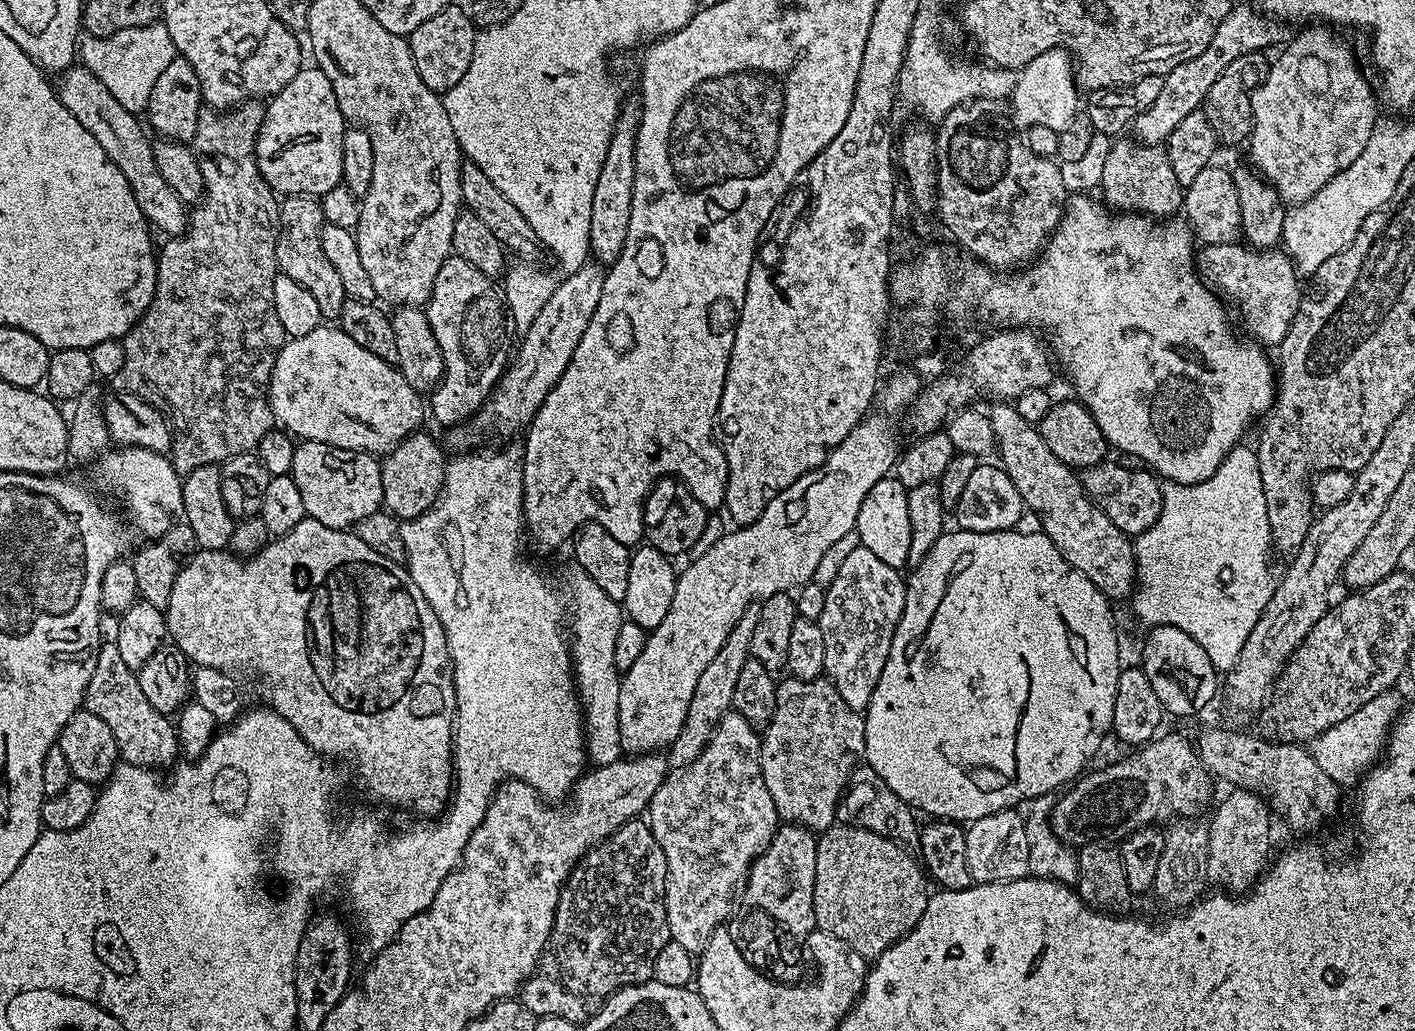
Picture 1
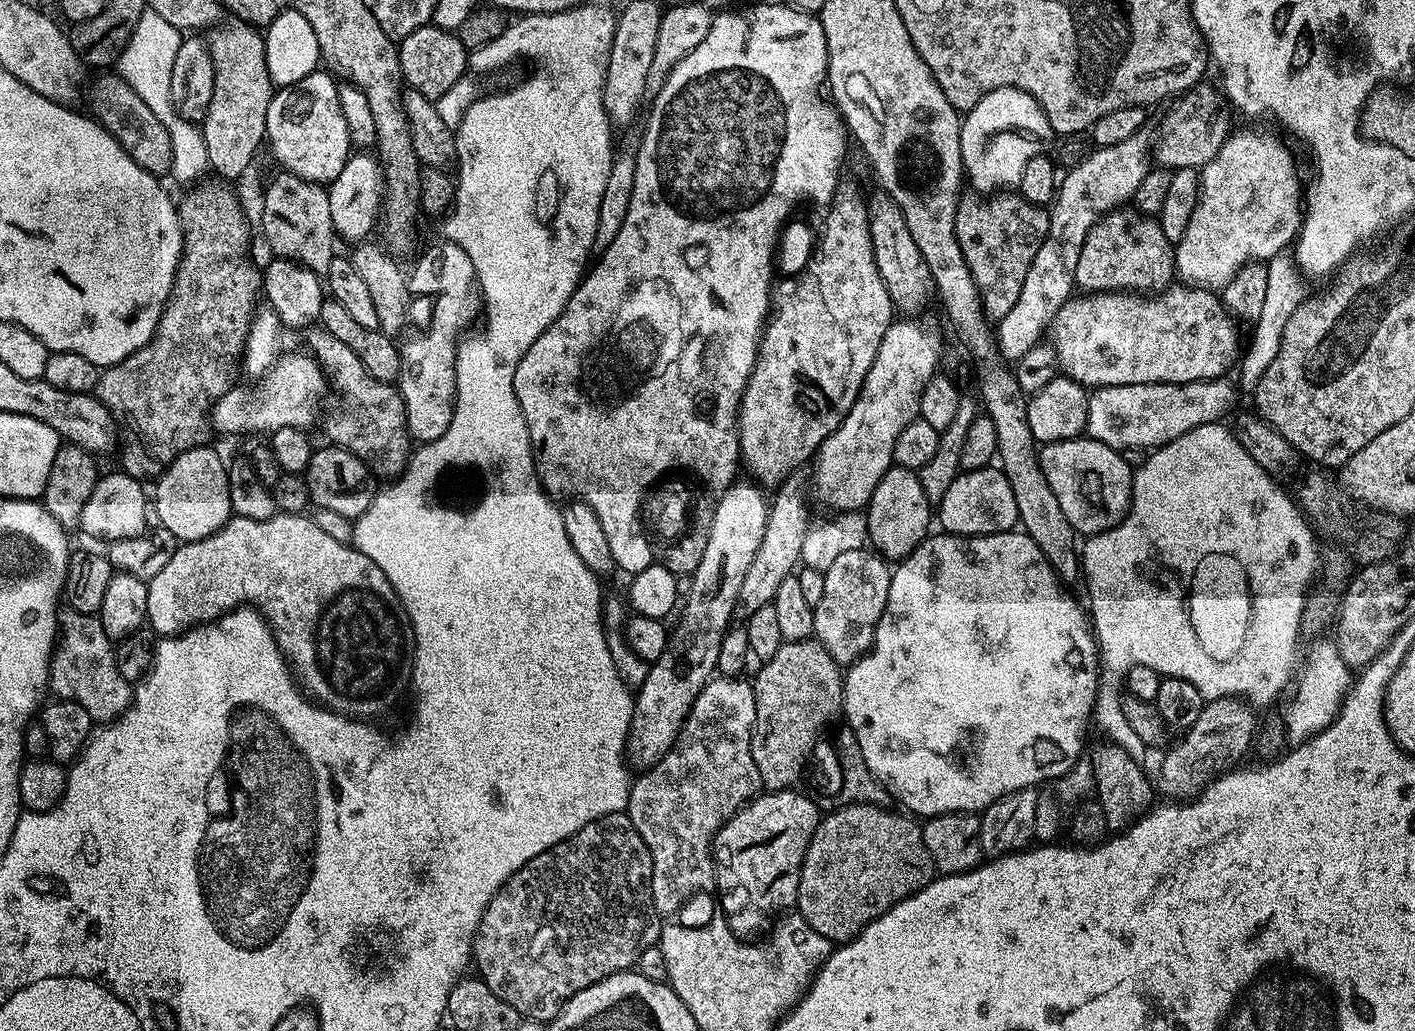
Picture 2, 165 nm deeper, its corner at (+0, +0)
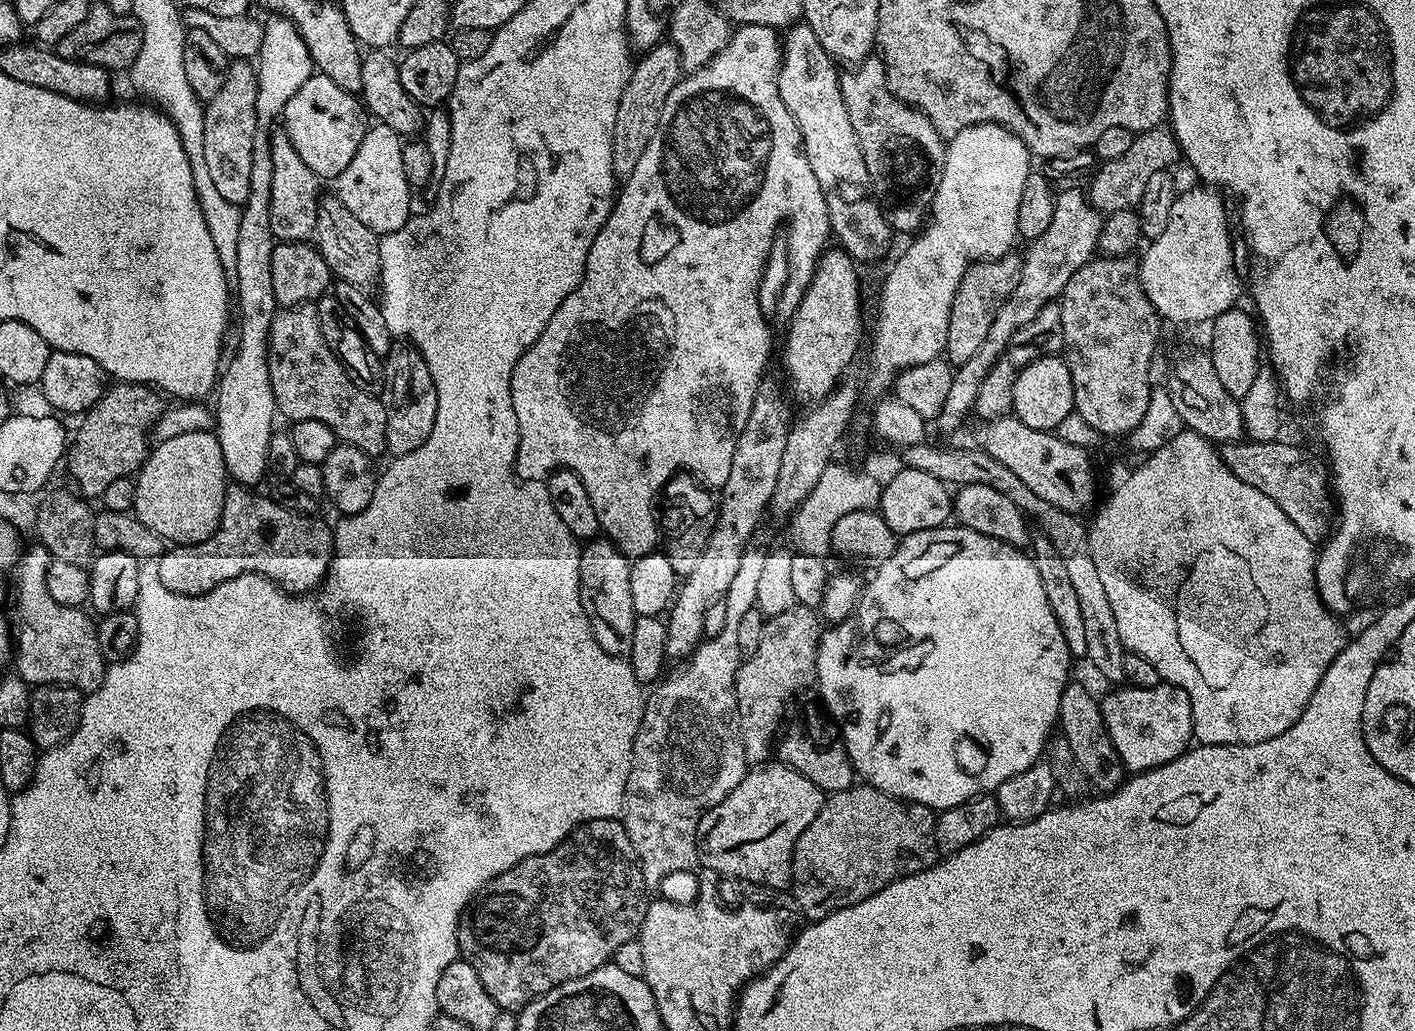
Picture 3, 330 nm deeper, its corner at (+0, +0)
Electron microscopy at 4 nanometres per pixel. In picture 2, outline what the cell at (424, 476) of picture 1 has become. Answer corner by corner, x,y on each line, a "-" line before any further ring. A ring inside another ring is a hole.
320,334
312,348
315,359
330,373
331,381
333,378
340,387
340,396
344,399
344,409
328,424
328,436
332,439
329,441
358,457
373,477
399,476
408,467
414,452
414,441
408,435
406,406
400,397
399,387
395,383
374,378
366,366
362,366
358,354
354,354
350,346
338,342
338,338

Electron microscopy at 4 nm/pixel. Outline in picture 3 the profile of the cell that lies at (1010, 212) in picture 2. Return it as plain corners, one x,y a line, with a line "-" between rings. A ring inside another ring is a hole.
1009,254
998,260
990,260
972,265
962,278
958,290
954,294
954,302
950,310
950,330
946,330
947,359
959,366
970,362
986,342
986,334
994,318
998,318
998,310
1002,310
1002,302
1014,294
1014,286
1018,286
1018,278
1022,278
1023,259
1019,255

